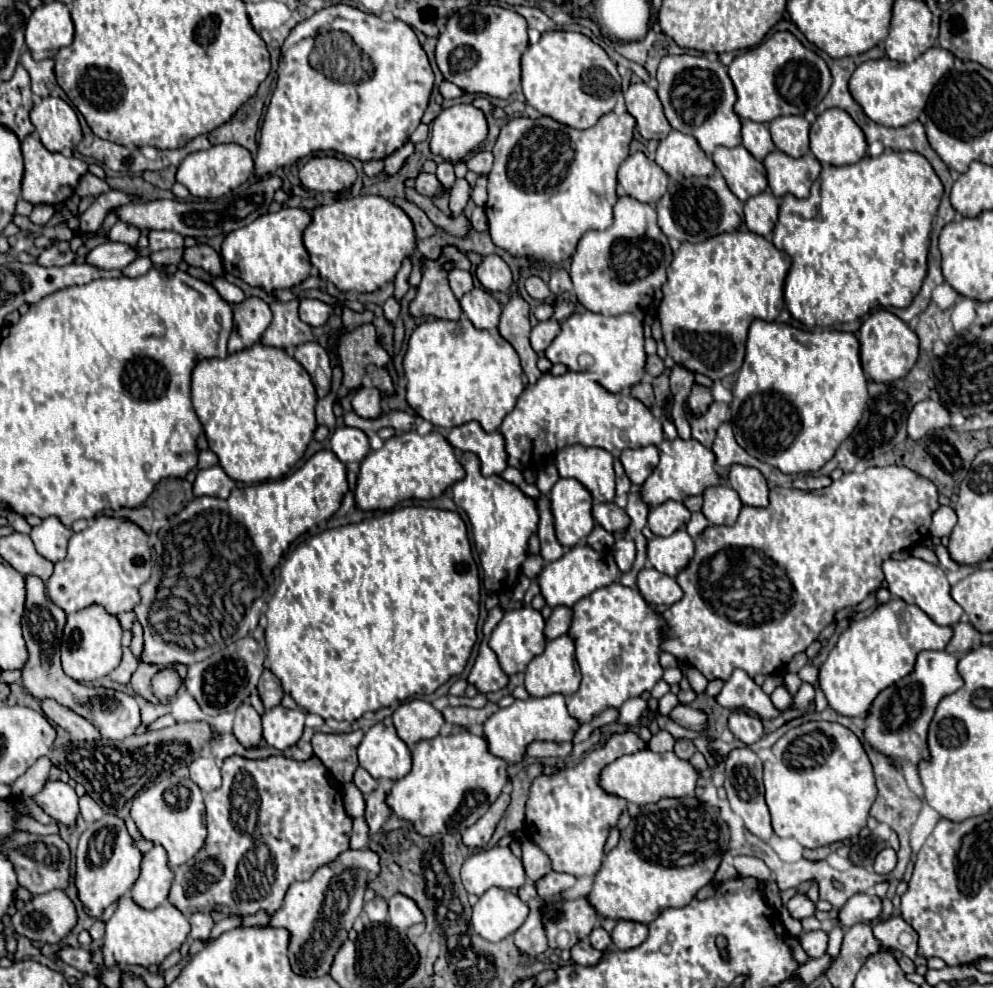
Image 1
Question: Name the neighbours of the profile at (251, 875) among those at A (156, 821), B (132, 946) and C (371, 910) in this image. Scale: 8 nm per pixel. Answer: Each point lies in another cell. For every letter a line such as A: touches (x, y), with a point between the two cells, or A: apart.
A: touches (205, 837)
B: touches (178, 909)
C: apart

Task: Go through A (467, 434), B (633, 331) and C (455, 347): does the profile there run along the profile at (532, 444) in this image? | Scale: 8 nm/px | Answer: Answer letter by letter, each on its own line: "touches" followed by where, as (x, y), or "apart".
A: touches (504, 447)
B: touches (607, 390)
C: touches (512, 408)

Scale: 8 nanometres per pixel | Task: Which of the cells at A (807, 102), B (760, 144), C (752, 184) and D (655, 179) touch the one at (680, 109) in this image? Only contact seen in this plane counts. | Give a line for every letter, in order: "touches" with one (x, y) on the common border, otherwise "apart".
A: touches (735, 94)
B: touches (740, 132)
C: touches (725, 146)
D: apart

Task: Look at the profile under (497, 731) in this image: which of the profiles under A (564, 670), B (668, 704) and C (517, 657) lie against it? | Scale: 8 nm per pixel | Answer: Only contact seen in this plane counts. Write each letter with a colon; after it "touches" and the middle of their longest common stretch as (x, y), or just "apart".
A: touches (549, 694)
B: apart
C: apart

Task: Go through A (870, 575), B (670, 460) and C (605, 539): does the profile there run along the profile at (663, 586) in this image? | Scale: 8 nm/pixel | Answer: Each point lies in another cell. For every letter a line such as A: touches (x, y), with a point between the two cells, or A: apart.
A: touches (680, 598)
B: apart
C: apart

